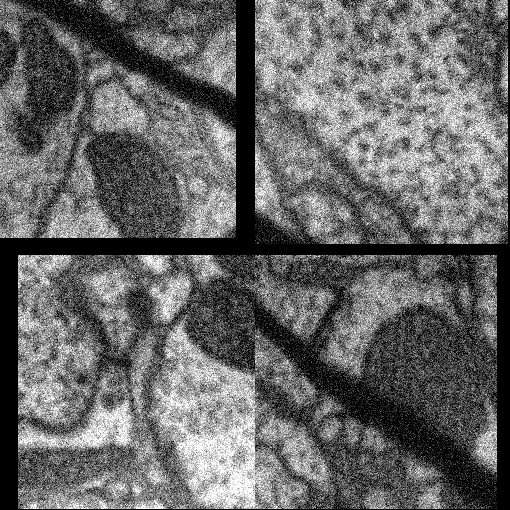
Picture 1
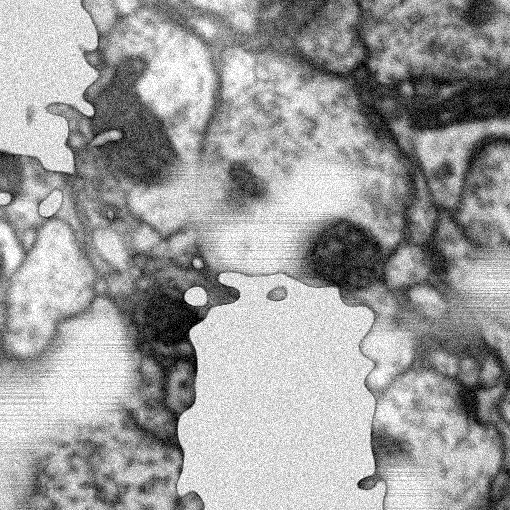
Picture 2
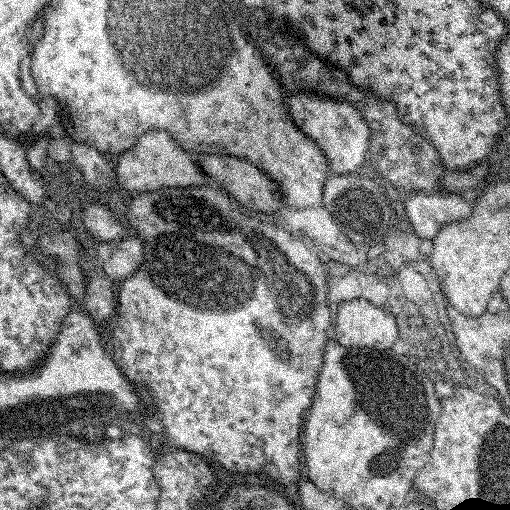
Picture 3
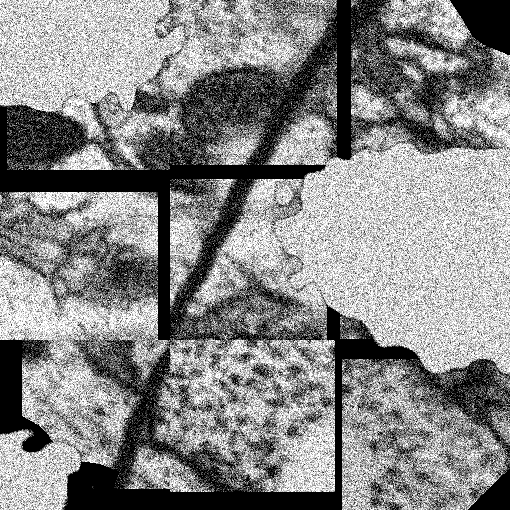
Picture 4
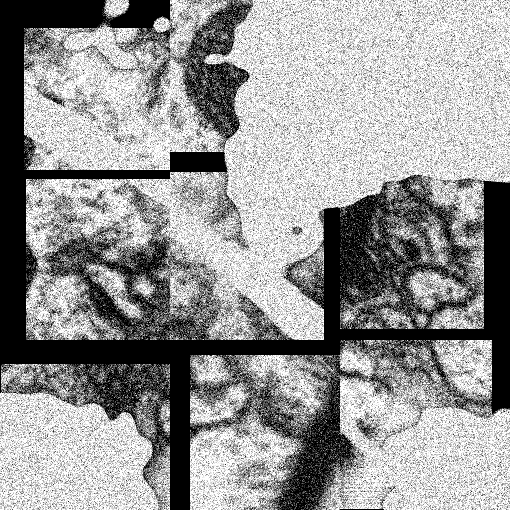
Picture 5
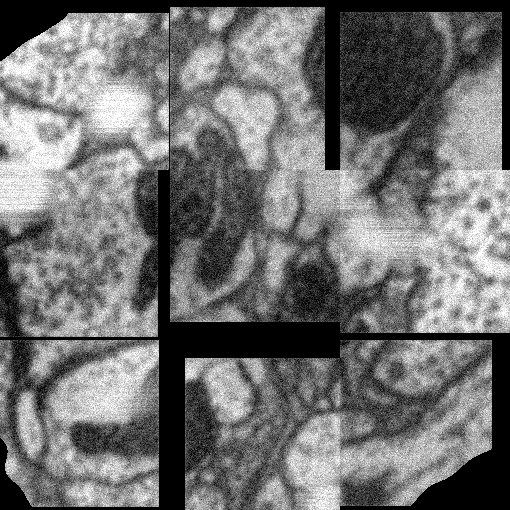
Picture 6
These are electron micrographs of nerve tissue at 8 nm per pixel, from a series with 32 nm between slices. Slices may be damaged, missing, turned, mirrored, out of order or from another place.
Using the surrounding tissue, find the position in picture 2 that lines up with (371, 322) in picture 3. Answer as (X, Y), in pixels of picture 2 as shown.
(153, 208)

